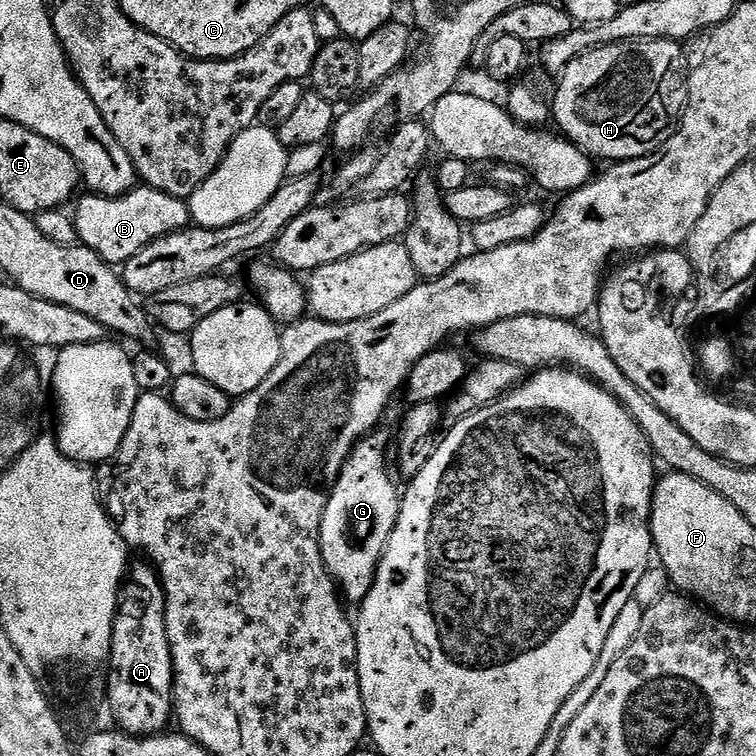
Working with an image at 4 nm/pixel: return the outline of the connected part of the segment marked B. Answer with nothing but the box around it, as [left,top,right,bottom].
[74,186,192,266]

